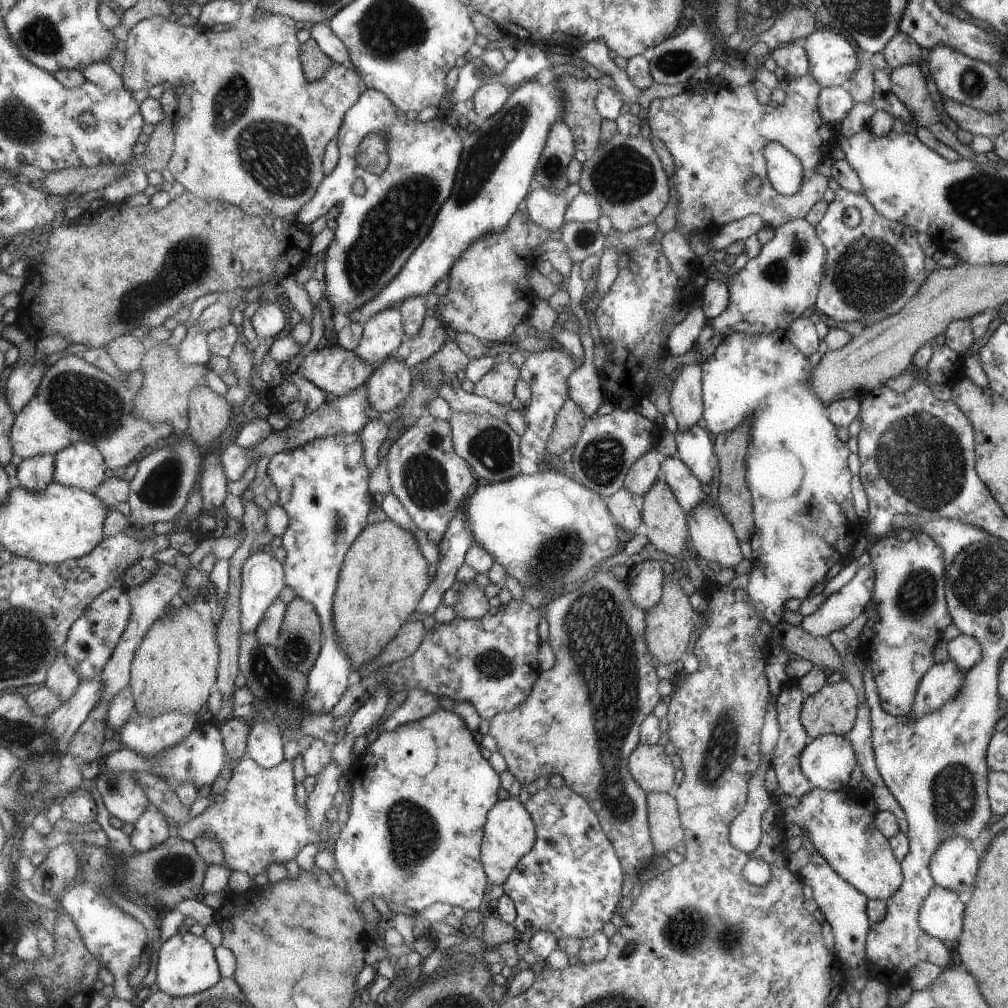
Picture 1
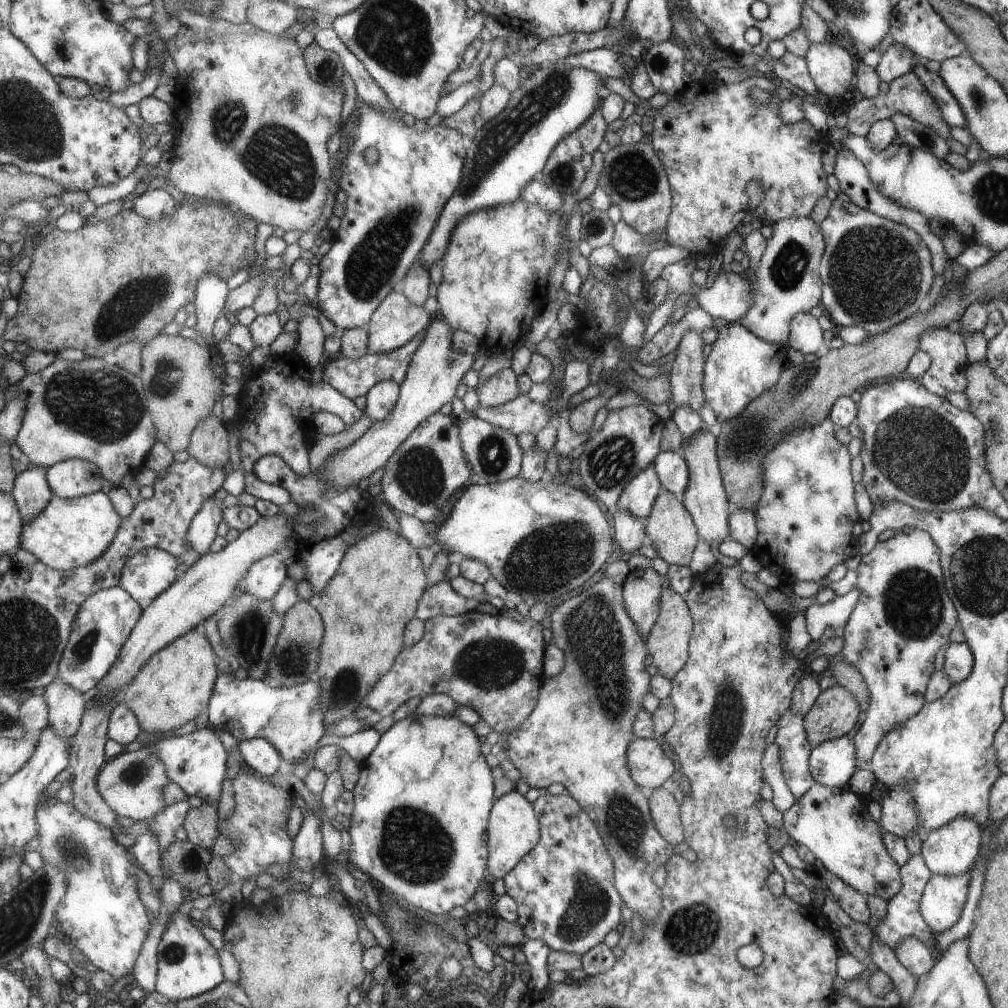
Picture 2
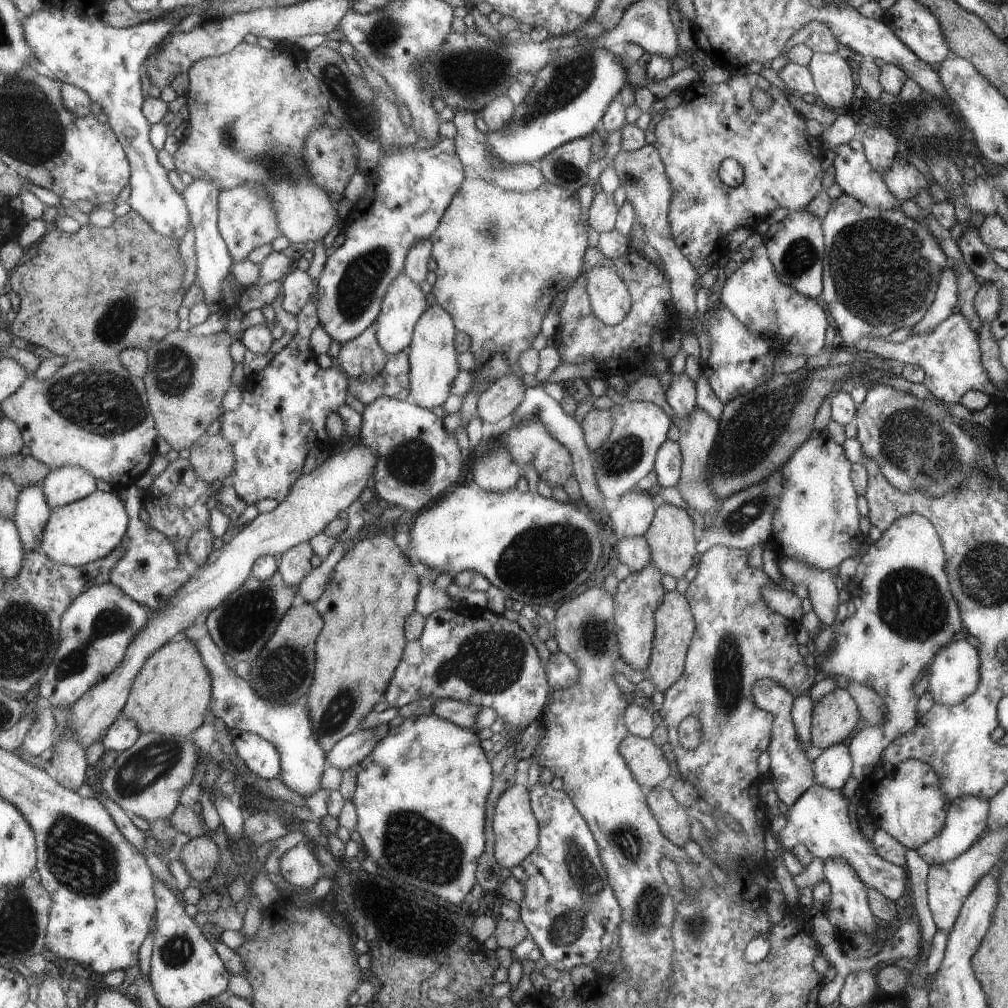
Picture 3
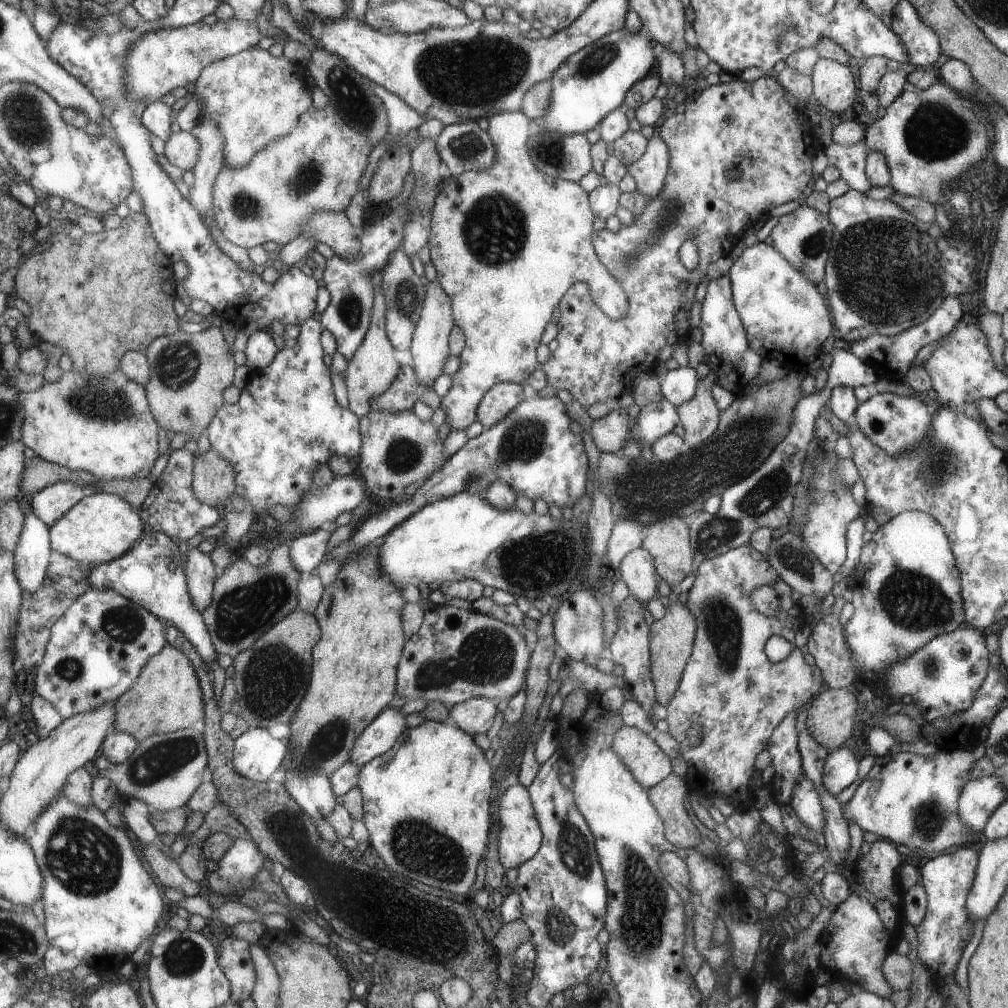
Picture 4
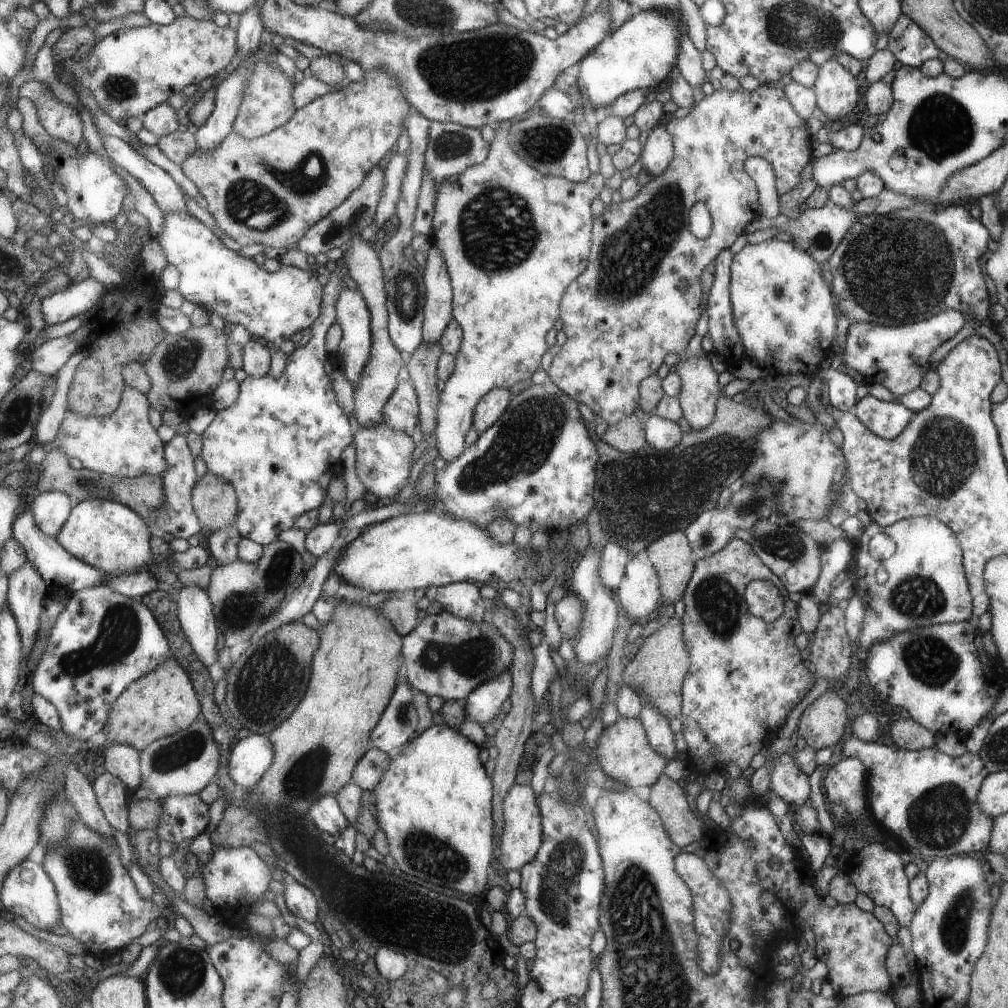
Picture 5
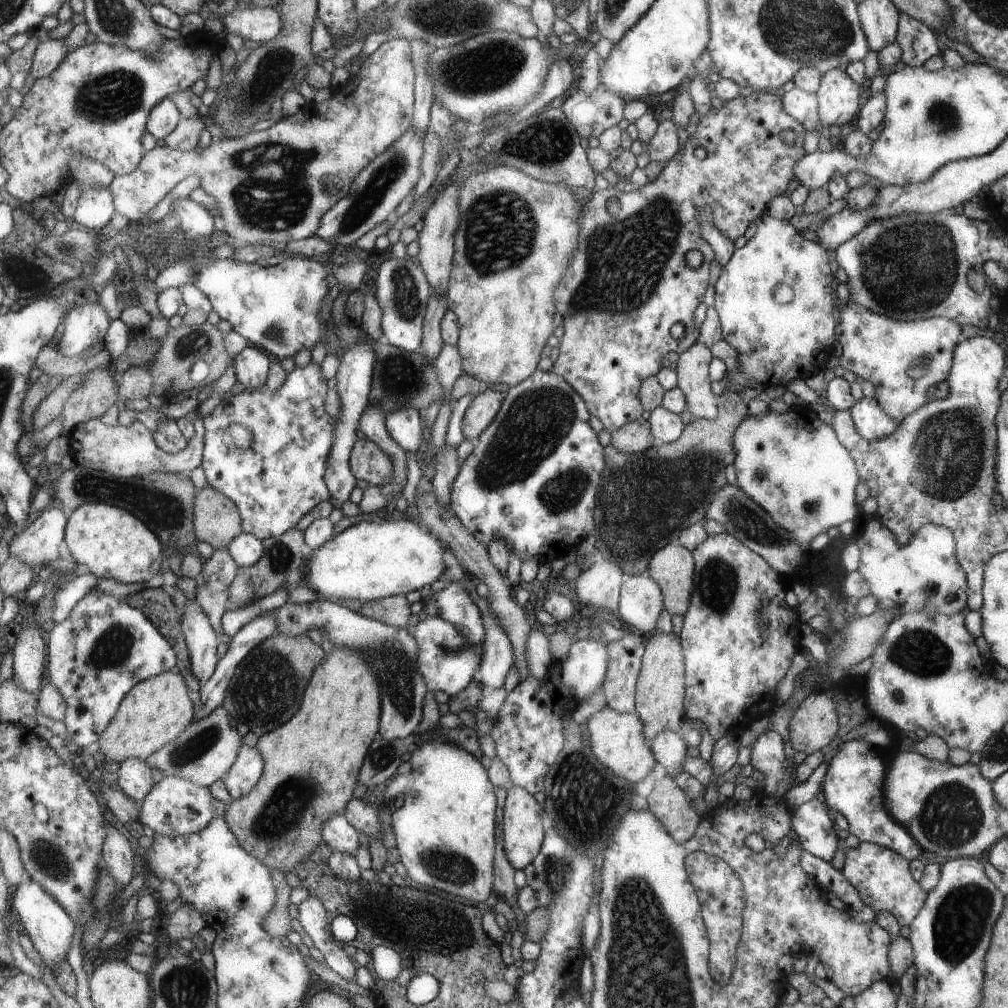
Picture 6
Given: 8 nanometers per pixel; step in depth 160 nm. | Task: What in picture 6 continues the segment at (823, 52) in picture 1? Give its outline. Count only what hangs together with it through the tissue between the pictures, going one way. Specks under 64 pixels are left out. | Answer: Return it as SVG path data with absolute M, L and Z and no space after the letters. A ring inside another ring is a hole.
M841 68L829 69L820 78L820 85L815 93L819 107L819 121L822 125L841 126L849 122L859 106L859 85L856 85Z

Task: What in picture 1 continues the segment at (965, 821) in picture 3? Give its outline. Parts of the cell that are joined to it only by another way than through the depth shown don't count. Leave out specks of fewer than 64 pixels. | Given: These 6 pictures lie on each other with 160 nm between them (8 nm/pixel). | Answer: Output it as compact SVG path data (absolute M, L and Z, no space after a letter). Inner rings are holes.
M957 835L937 845L928 864L937 886L959 894L971 892L981 857L979 850L973 847L974 842Z

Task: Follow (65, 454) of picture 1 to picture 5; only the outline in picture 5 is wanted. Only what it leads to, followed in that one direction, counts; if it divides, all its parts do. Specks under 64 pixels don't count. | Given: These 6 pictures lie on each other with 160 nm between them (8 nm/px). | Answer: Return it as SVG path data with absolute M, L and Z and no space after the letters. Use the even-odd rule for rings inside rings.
M51 491L40 493L31 503L37 526L45 534L56 538L71 516L76 501L65 493Z

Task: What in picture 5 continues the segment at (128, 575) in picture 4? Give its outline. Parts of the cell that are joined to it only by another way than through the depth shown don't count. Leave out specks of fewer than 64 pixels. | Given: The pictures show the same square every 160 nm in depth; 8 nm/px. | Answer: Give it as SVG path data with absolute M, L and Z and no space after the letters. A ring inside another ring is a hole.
M30 509L21 510L17 517L14 528L14 537L25 547L28 554L28 560L33 563L37 572L43 577L48 585L57 588L67 586L71 592L80 591L95 585L101 585L107 580L107 572L102 573L101 569L91 566L71 554L57 538L53 538L37 526L34 512Z

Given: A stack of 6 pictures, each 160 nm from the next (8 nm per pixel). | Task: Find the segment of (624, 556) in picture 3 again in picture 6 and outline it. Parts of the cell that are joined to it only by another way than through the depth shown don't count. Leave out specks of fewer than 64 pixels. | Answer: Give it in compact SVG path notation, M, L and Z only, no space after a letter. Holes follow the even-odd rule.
M645 570L639 575L625 577L618 598L618 617L625 627L649 636L655 632L663 603L660 588L647 574Z

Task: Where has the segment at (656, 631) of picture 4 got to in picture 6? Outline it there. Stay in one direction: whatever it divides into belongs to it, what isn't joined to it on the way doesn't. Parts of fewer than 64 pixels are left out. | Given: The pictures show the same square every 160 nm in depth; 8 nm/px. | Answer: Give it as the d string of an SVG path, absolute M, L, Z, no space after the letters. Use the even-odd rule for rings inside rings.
M653 632L646 638L640 672L636 678L635 702L633 714L644 725L646 742L661 731L677 733L683 716L683 661L681 658L679 637L674 633Z

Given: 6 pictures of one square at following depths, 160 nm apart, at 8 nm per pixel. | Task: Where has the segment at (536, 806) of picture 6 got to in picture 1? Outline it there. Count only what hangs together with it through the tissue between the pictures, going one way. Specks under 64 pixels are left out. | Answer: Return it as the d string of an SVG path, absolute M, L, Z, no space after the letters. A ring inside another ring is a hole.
M517 798L500 800L488 814L482 846L482 861L491 883L503 885L519 861L531 852L538 839L536 822L526 804Z

